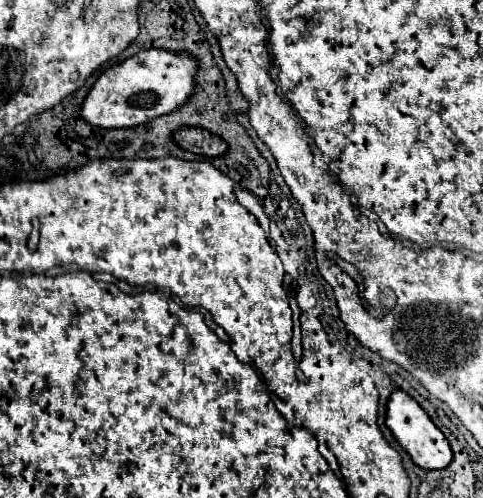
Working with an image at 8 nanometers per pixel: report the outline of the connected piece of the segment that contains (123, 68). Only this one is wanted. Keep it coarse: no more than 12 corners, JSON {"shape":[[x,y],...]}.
{"shape":[[139,51],[109,67],[79,115],[141,125],[181,107],[191,55]]}

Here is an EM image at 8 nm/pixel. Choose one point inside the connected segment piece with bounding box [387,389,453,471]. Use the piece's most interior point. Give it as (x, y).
(428, 448)

